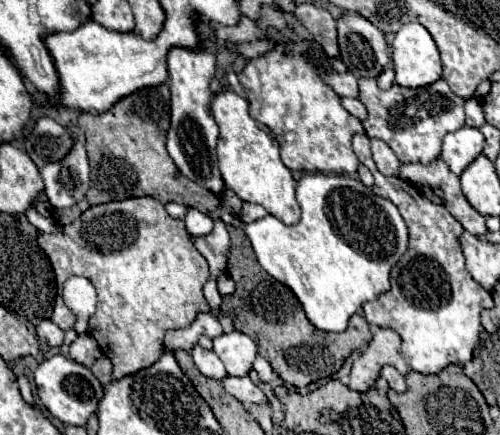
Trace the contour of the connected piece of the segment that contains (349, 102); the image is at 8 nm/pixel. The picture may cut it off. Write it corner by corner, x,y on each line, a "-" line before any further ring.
341,96
341,104
343,104
343,108
345,108
349,114
353,114
355,118
359,118
359,120
363,120
363,118
365,118
365,106
363,106
357,98

